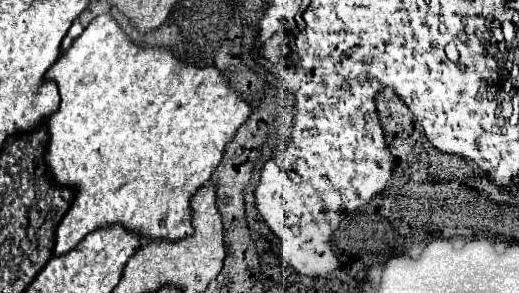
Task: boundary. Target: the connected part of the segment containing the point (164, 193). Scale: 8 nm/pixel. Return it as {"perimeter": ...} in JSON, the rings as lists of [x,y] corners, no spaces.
{"perimeter":[[[98,16],[94,18],[86,30],[80,34],[78,40],[64,52],[54,66],[46,72],[46,78],[50,82],[56,82],[58,92],[60,92],[60,108],[48,118],[48,130],[50,130],[50,146],[46,146],[46,166],[50,166],[50,178],[58,182],[58,186],[70,186],[74,190],[74,206],[66,212],[66,218],[58,224],[58,234],[56,234],[56,246],[54,246],[54,256],[62,256],[70,252],[86,234],[94,230],[102,230],[108,226],[124,226],[128,232],[136,234],[142,244],[148,244],[152,240],[182,240],[192,234],[190,226],[190,200],[196,194],[198,186],[210,180],[214,168],[222,160],[222,152],[226,144],[232,140],[234,132],[246,122],[250,116],[252,108],[240,100],[240,96],[228,88],[228,82],[222,78],[222,74],[216,68],[194,68],[182,64],[170,50],[164,48],[142,48],[132,44],[126,34],[120,30],[120,26],[110,18],[110,16]]]}

